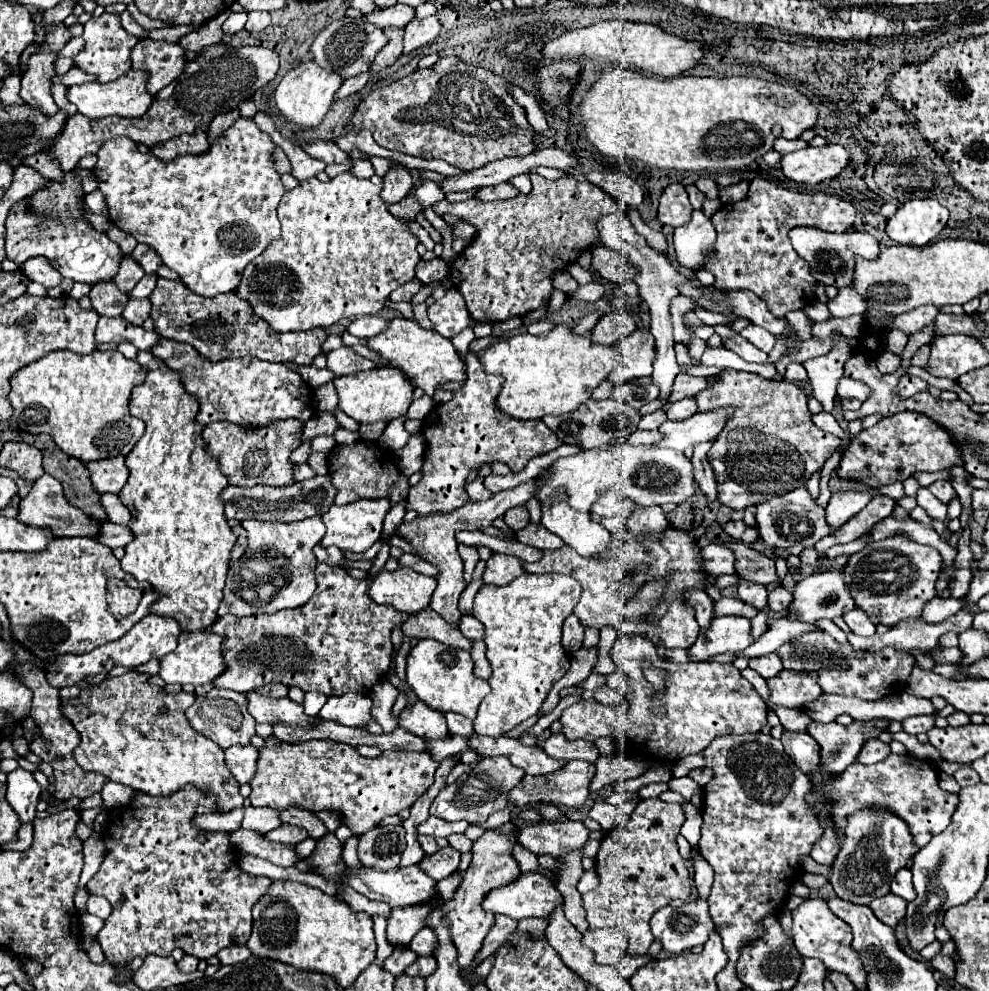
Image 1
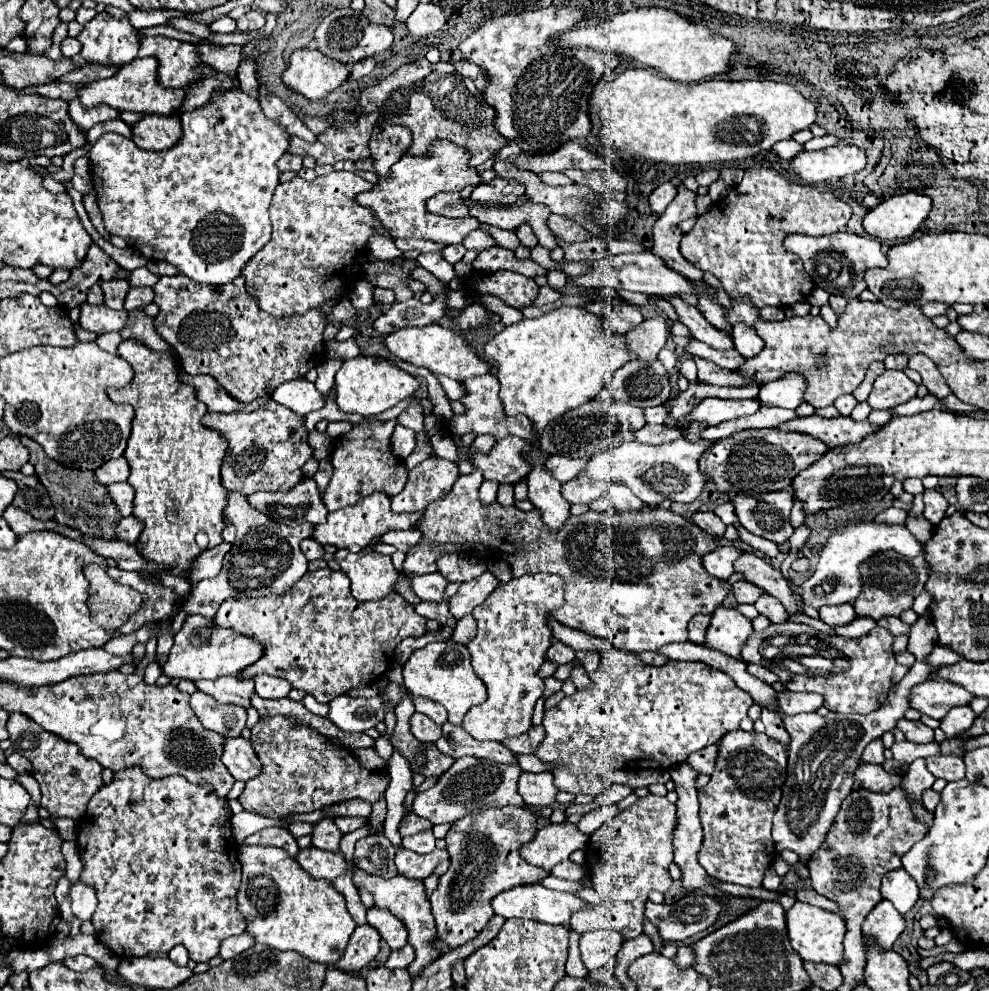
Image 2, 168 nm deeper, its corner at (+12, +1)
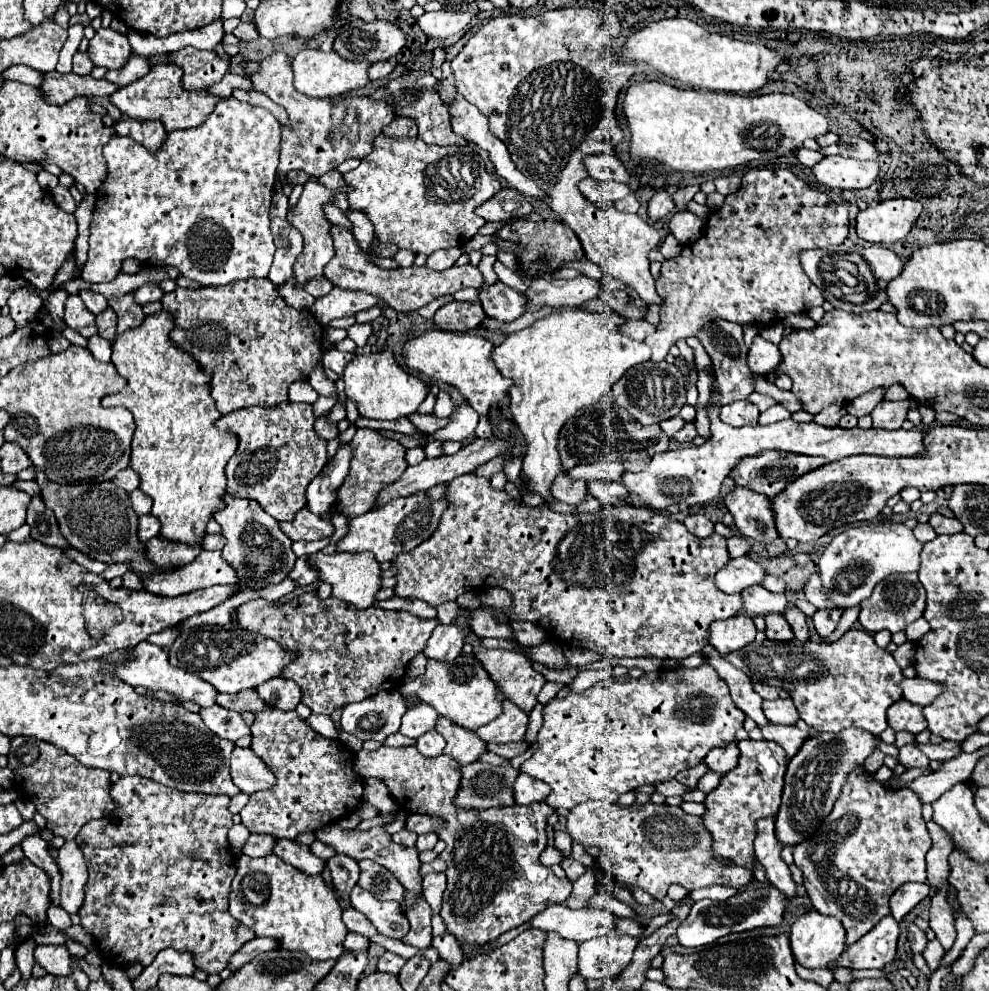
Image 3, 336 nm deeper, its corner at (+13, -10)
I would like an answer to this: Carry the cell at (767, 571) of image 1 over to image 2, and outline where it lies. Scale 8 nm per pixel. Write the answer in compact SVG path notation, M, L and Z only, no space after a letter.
M744 552L738 558L736 572L744 574L746 580L764 588L768 594L772 594L776 600L780 600L788 614L802 614L802 608L796 604L796 596L794 596L788 580L782 576L780 570L772 568L762 558L754 556L752 552Z

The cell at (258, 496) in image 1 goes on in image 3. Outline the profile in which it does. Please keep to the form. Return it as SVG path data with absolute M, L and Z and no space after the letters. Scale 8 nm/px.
M303 507L301 511L297 511L293 521L281 521L279 525L281 525L281 531L289 535L293 541L299 541L299 539L317 541L333 535L333 525L329 525L327 521L321 521L321 517L311 513L309 507Z

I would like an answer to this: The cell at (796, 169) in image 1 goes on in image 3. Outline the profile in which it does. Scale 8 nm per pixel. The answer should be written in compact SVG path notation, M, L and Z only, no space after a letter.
M839 155L823 157L811 167L817 183L829 189L865 189L871 187L879 175L875 161L845 159Z

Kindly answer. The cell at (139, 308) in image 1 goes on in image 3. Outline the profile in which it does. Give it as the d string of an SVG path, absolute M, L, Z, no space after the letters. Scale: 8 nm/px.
M143 285L141 289L137 289L133 293L133 297L137 299L139 305L147 305L147 303L153 303L153 301L159 301L163 297L163 291L157 287L157 285Z

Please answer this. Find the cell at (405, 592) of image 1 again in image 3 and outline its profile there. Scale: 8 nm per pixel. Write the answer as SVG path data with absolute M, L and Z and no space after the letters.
M321 551L313 555L311 559L315 563L315 567L319 569L319 577L327 583L331 583L333 587L333 597L343 599L347 603L351 603L353 607L359 609L367 609L375 605L375 595L381 591L381 565L377 563L377 559L373 559L373 555L369 553L333 553L333 555L323 555Z

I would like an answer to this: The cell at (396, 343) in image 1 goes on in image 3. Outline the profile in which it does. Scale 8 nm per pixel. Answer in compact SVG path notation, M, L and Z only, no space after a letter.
M431 329L419 337L409 339L403 349L405 349L405 365L409 369L415 369L431 379L437 379L439 383L455 387L471 403L471 407L479 415L479 423L475 430L478 438L494 438L487 413L495 403L499 403L507 395L511 381L505 379L491 361L493 345L487 339L473 333L447 333Z

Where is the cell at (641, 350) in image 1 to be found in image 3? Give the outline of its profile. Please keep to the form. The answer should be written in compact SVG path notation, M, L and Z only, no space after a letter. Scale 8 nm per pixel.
M753 169L743 177L739 191L727 195L725 203L709 215L707 227L709 229L701 239L685 245L675 259L663 261L661 277L657 279L657 293L665 299L661 307L661 321L657 331L645 339L645 343L653 349L651 361L655 363L661 363L679 339L695 335L709 319L721 317L739 325L753 323L759 327L823 305L825 299L821 291L801 269L797 255L803 249L841 245L849 233L849 215L845 205L833 203L825 191L809 187L787 169Z

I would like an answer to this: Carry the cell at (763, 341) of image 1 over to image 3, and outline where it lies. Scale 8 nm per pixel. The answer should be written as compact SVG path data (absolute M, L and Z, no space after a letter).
M757 335L747 353L749 369L757 375L765 375L767 371L773 371L779 365L779 361L781 361L781 353L779 353L777 345L773 345L771 341Z

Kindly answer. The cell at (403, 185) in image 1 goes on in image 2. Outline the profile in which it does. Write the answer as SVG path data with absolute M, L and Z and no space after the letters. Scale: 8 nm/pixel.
M380 122L372 130L370 152L376 158L374 168L380 176L386 176L386 172L390 172L390 166L398 162L408 148L410 148L410 128Z

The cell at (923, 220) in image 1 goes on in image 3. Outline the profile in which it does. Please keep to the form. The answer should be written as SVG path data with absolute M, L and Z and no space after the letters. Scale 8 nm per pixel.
M889 199L857 215L857 235L869 243L889 245L903 241L915 227L923 205L913 199Z

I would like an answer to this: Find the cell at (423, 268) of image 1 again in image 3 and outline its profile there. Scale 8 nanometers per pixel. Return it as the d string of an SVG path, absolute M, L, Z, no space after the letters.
M461 301L443 305L433 317L437 329L451 331L451 333L475 329L483 319L485 313L481 309L481 303L461 303Z

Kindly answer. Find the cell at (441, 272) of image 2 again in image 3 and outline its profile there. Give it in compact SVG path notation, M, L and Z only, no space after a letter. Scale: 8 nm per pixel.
M445 249L445 251L437 251L437 253L431 253L429 257L427 257L427 263L425 263L425 267L427 269L433 269L433 271L445 271L445 269L449 269L457 259L459 259L459 255L463 253L463 249Z

